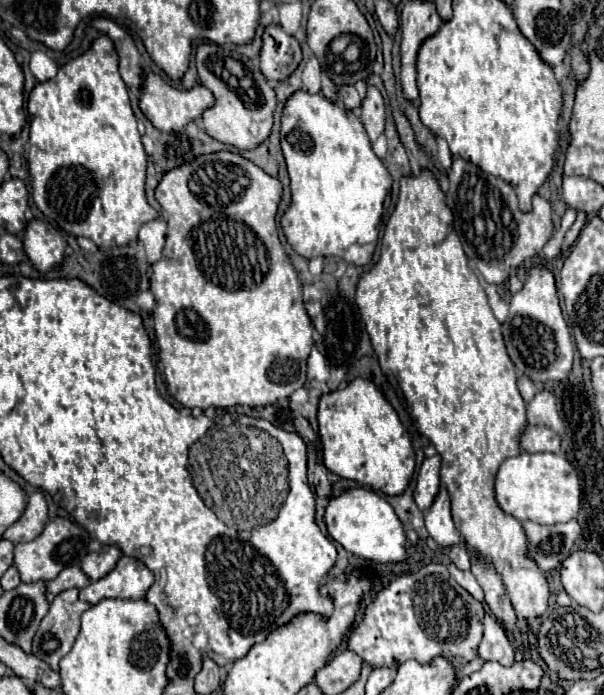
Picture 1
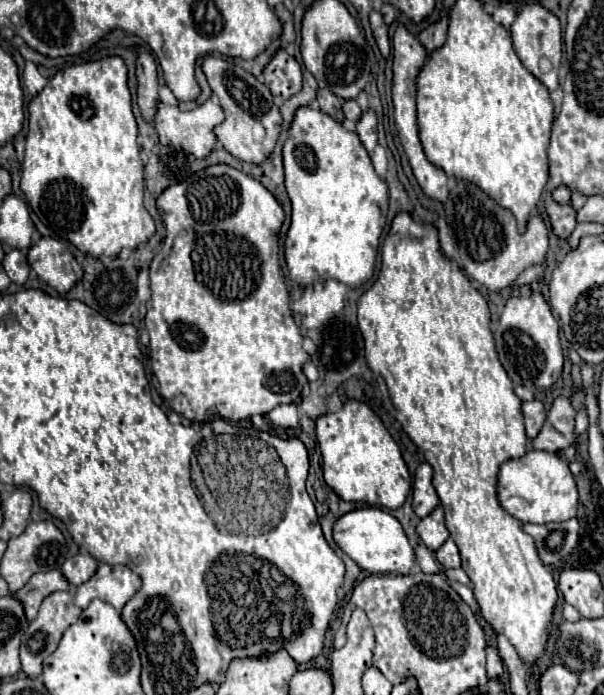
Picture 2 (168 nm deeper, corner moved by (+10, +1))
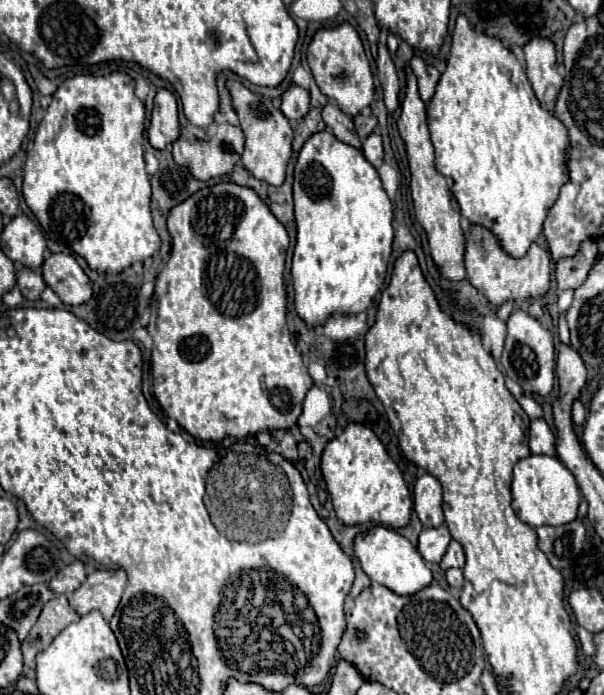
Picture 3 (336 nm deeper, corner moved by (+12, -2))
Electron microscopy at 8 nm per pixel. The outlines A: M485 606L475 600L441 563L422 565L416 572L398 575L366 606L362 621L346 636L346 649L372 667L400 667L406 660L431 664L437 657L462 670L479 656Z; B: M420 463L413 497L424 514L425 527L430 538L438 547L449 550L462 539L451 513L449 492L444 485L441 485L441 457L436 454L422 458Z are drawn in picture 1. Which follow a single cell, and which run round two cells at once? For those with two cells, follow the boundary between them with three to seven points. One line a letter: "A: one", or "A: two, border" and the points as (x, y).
A: one
B: two, border (441, 485), (435, 498), (423, 513)

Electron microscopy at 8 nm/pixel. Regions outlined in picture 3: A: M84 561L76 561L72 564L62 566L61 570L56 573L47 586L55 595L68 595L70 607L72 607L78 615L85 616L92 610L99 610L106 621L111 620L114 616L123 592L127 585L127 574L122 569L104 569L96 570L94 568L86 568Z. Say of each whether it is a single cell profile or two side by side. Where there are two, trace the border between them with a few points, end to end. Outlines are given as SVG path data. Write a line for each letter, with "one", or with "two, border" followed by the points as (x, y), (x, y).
A: two, border (88, 570), (81, 584), (67, 594)

